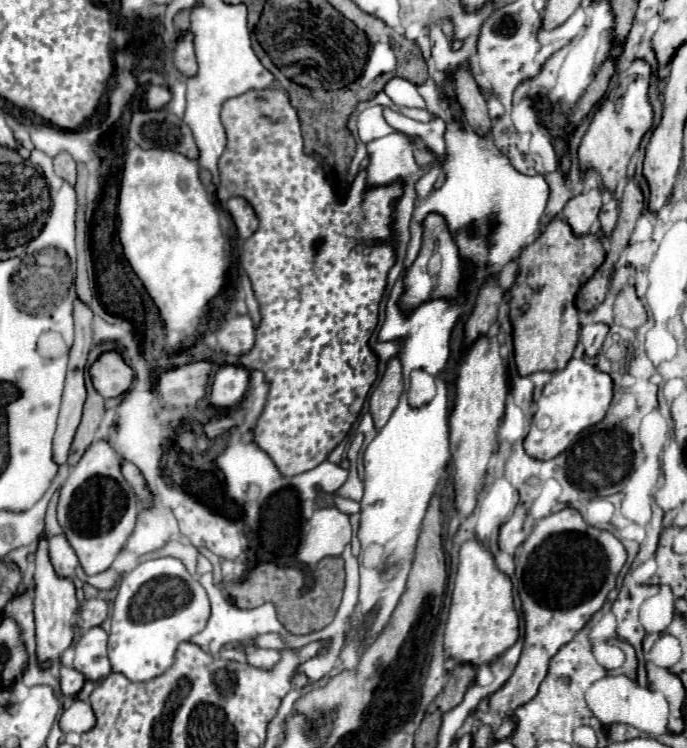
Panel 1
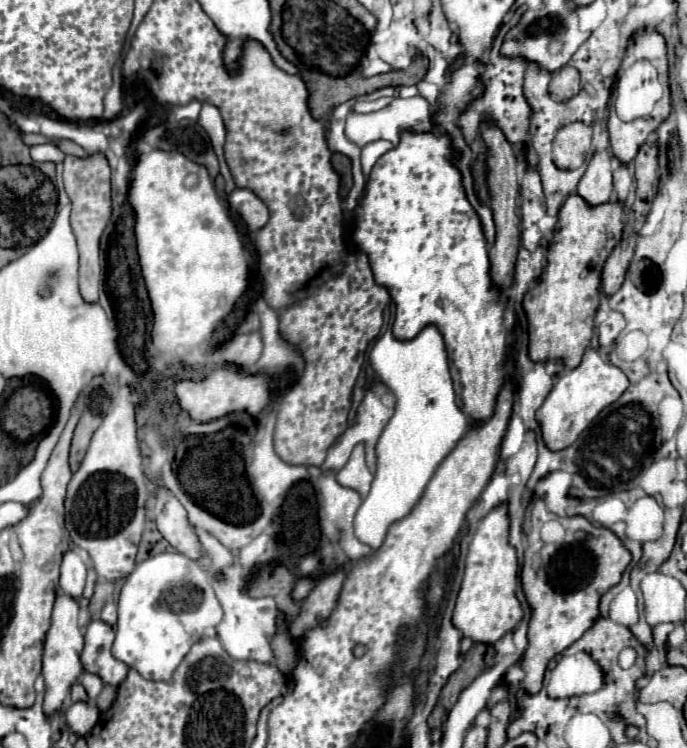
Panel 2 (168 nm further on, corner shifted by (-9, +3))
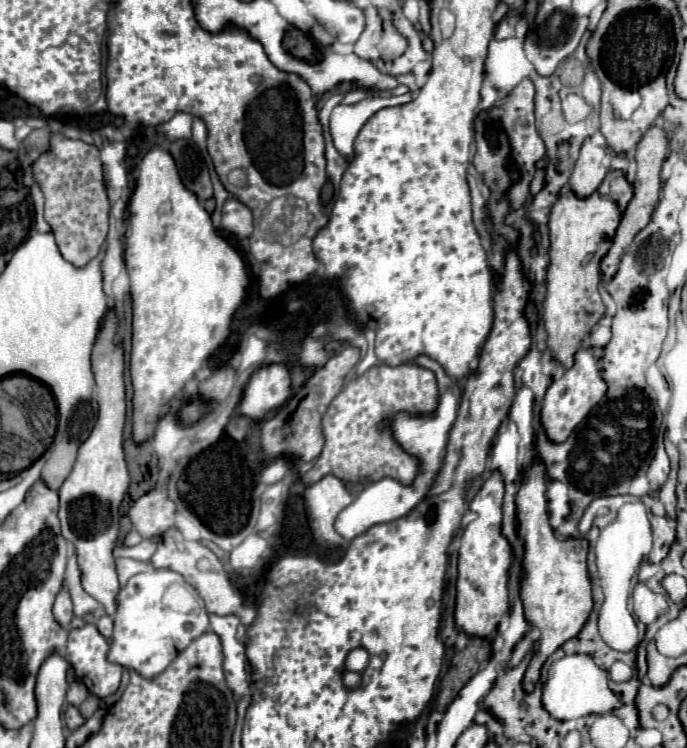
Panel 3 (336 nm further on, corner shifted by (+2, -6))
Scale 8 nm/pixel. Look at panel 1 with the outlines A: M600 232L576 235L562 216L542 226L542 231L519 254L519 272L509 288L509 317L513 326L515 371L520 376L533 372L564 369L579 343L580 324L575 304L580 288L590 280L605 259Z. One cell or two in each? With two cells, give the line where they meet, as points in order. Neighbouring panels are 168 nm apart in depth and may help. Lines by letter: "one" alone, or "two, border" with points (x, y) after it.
A: one

